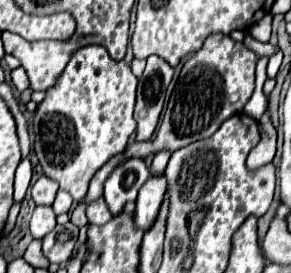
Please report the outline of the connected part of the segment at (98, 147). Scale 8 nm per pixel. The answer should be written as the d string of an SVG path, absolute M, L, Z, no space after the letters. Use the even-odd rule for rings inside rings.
M86 45L72 53L66 69L60 73L54 87L46 89L44 101L38 103L32 119L34 153L44 169L44 175L58 181L60 189L70 193L74 201L82 201L94 173L110 157L126 149L126 141L136 129L136 121L134 121L136 85L138 85L138 79L130 71L130 65L124 59L114 61L102 45Z

